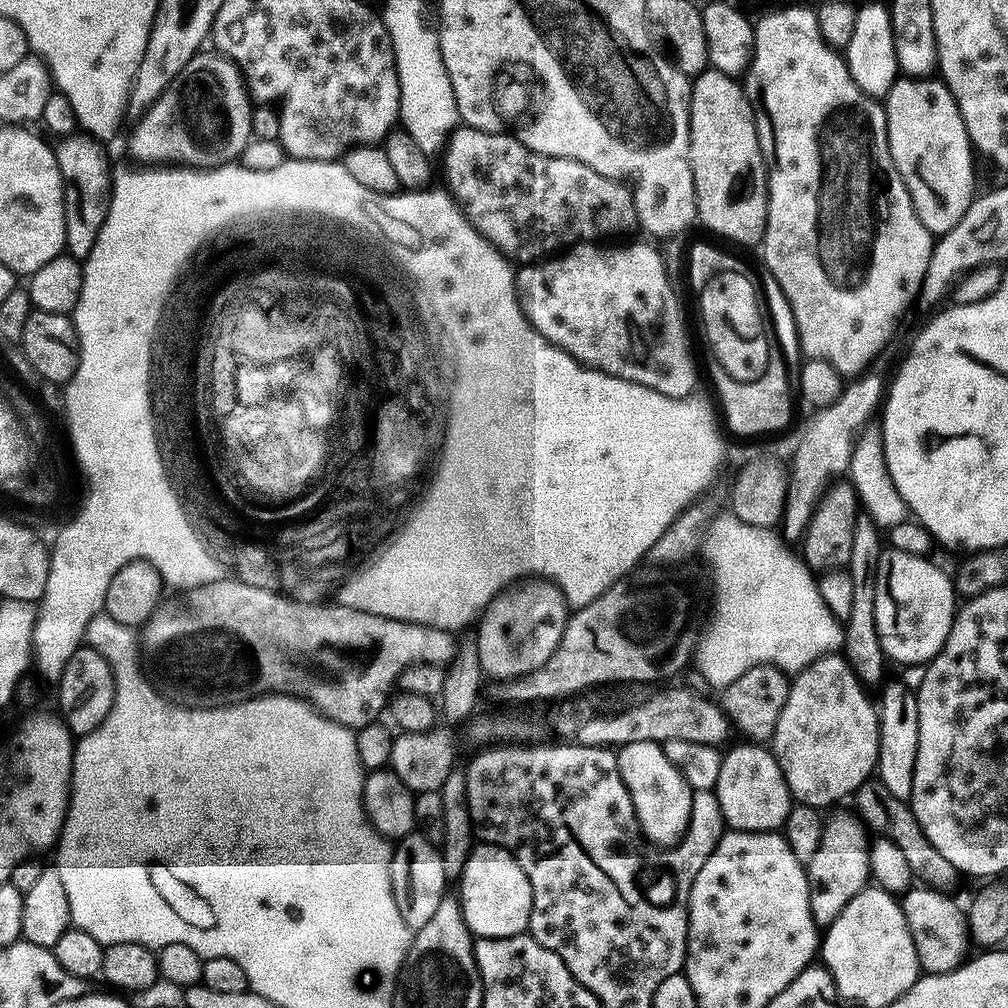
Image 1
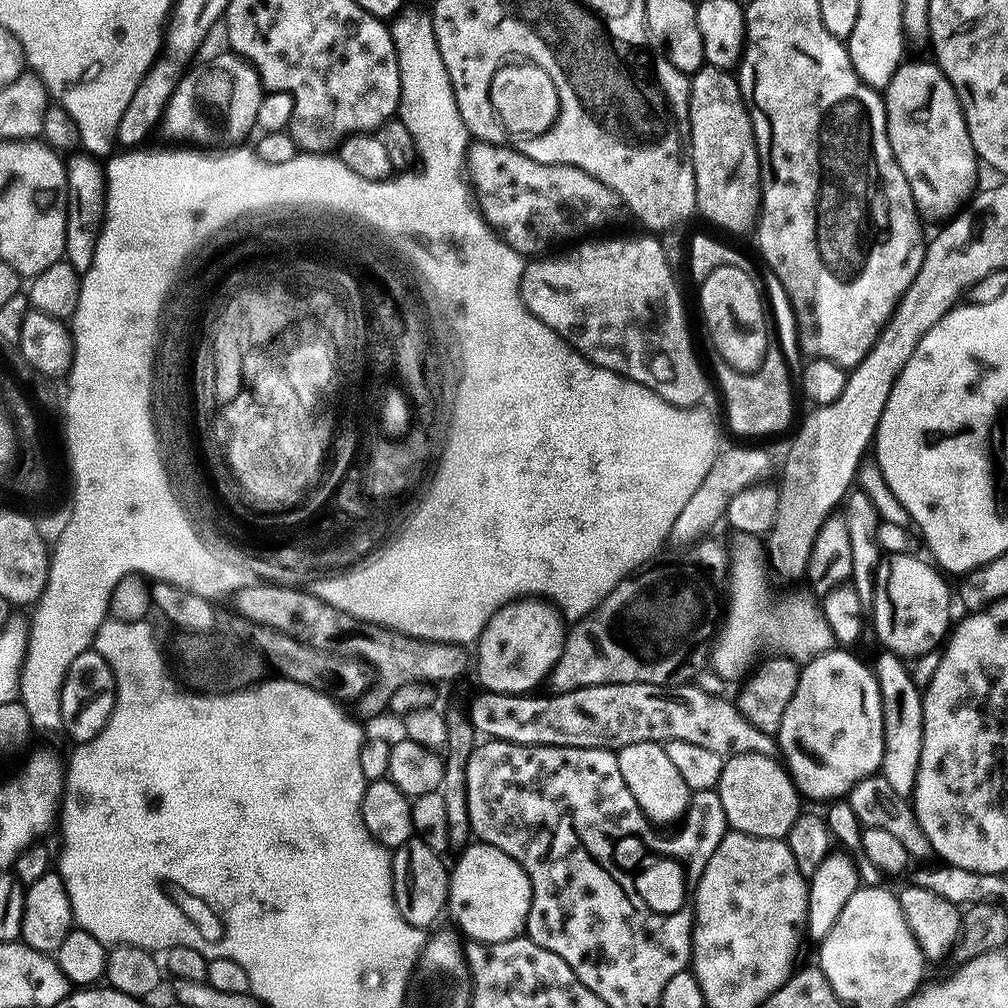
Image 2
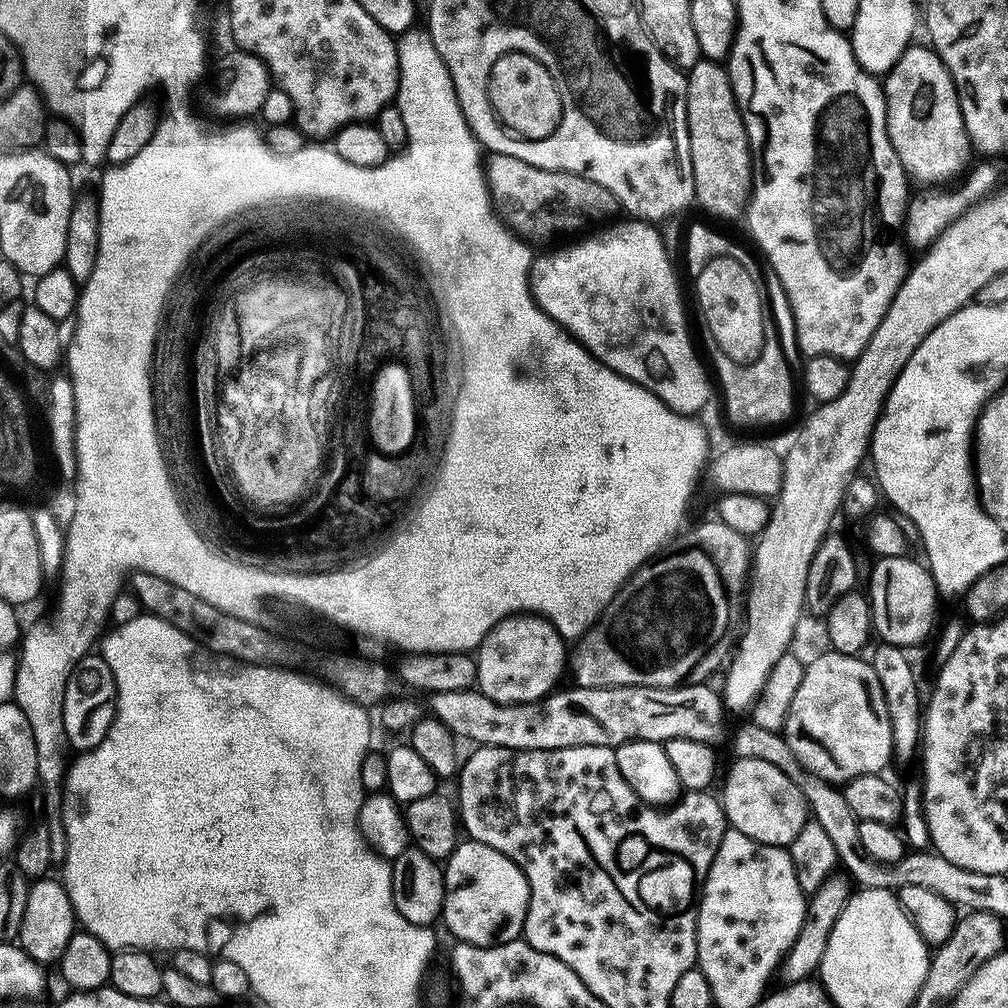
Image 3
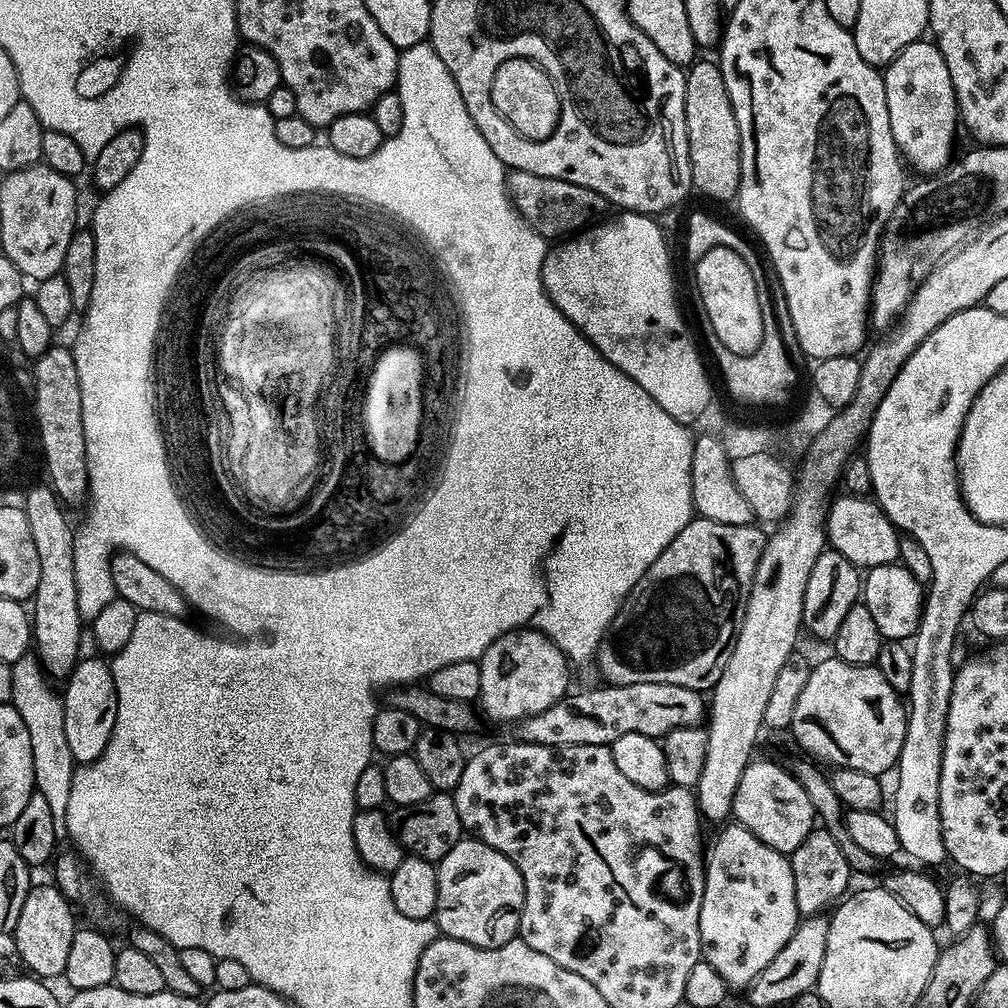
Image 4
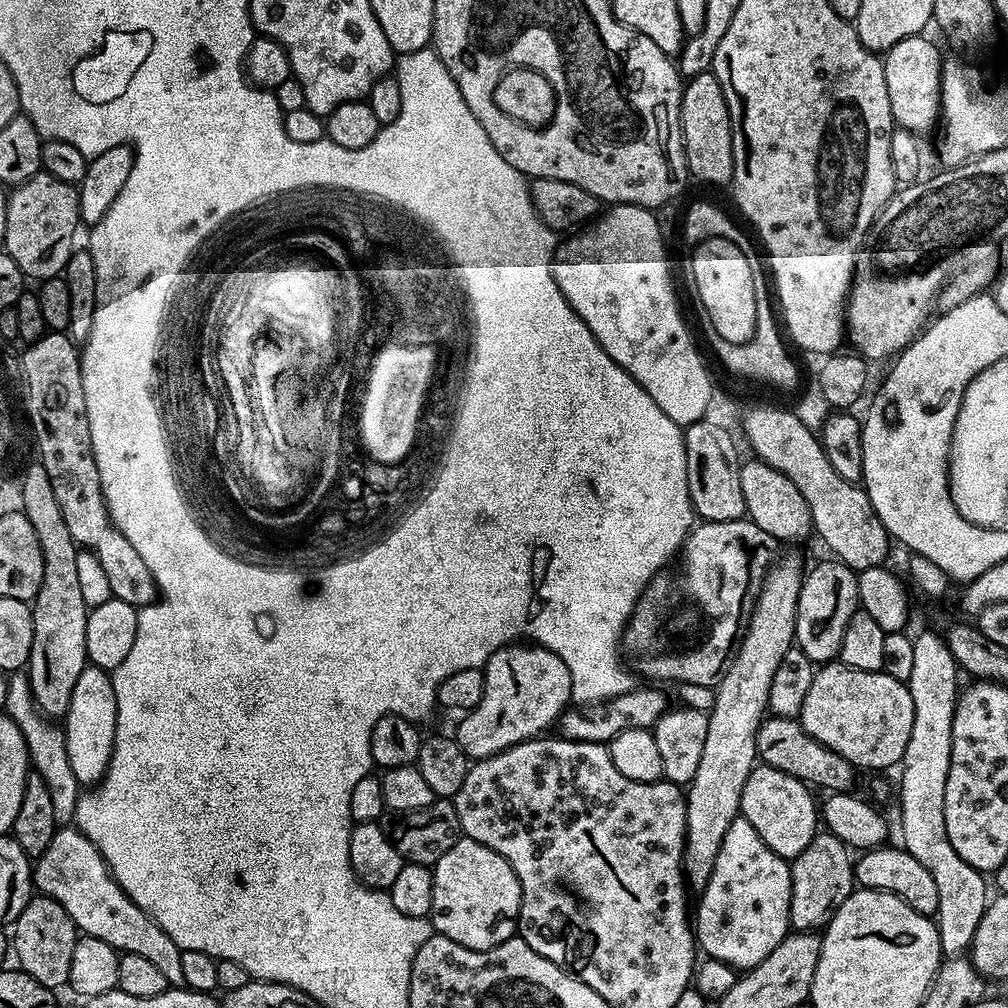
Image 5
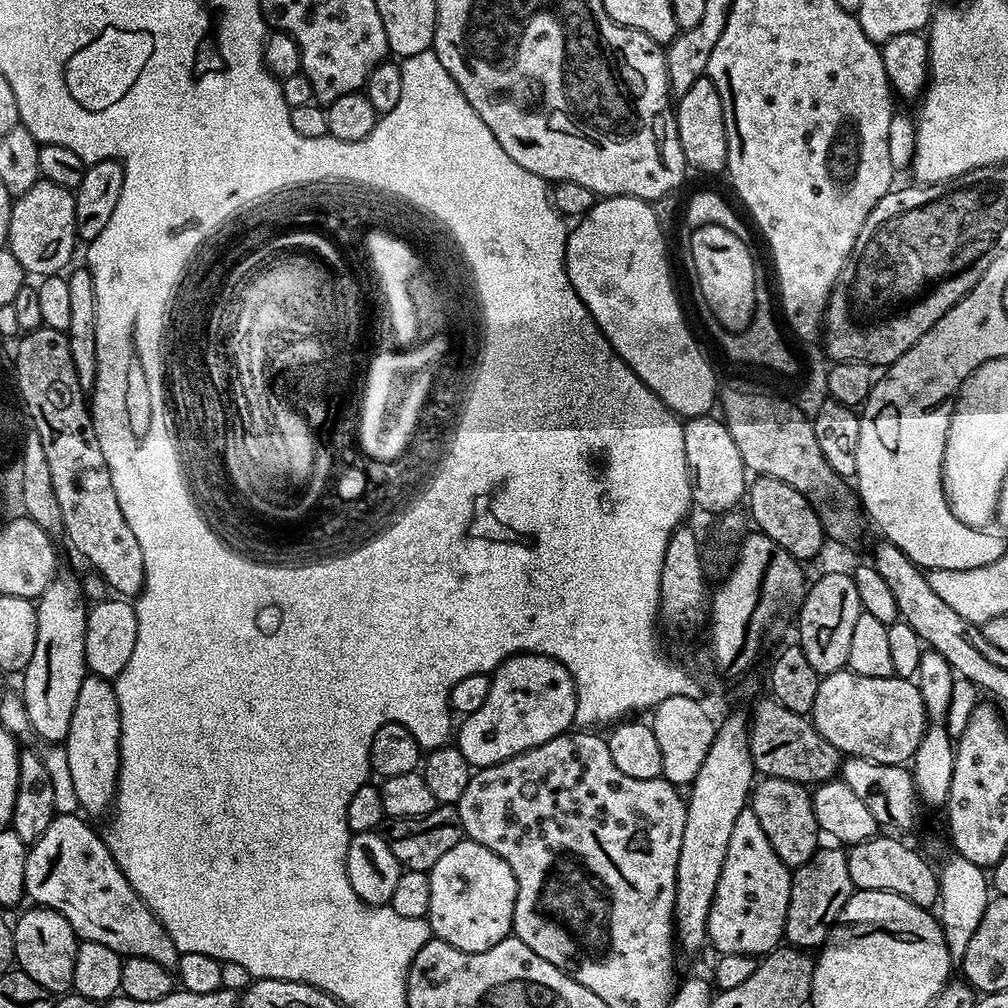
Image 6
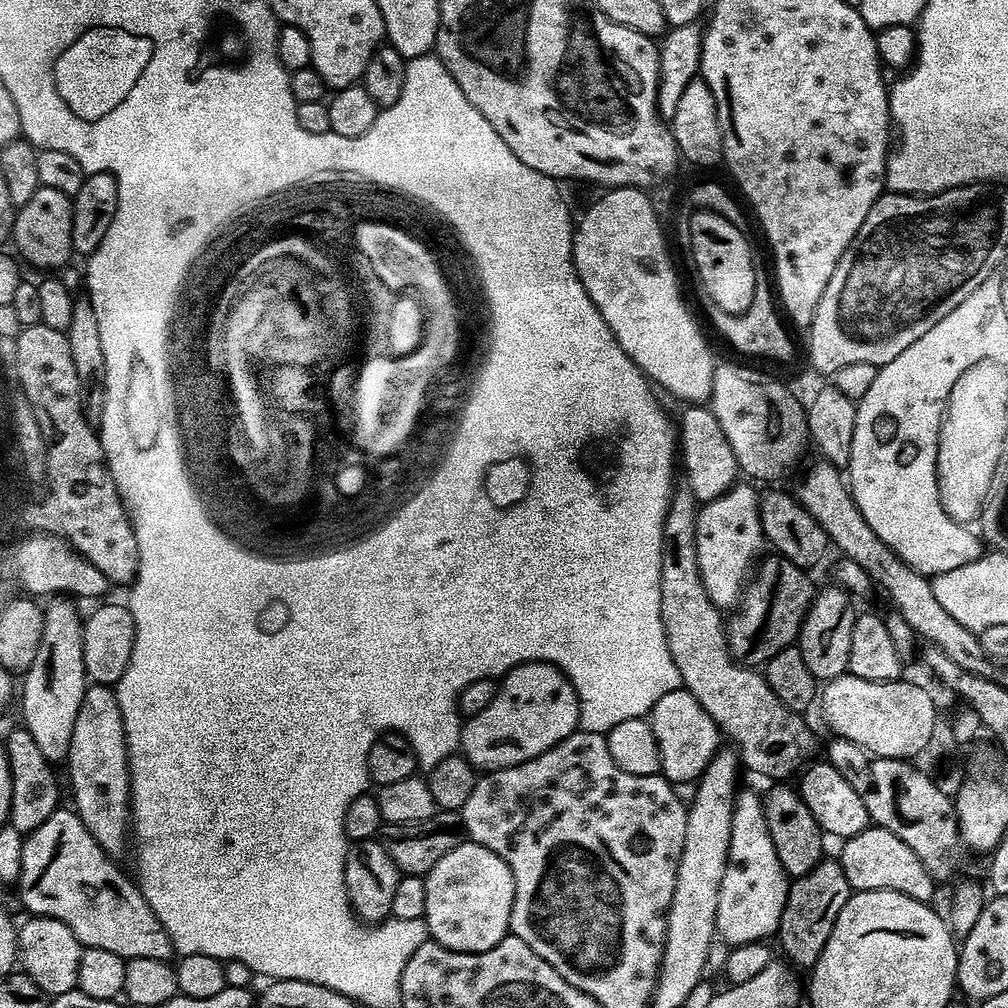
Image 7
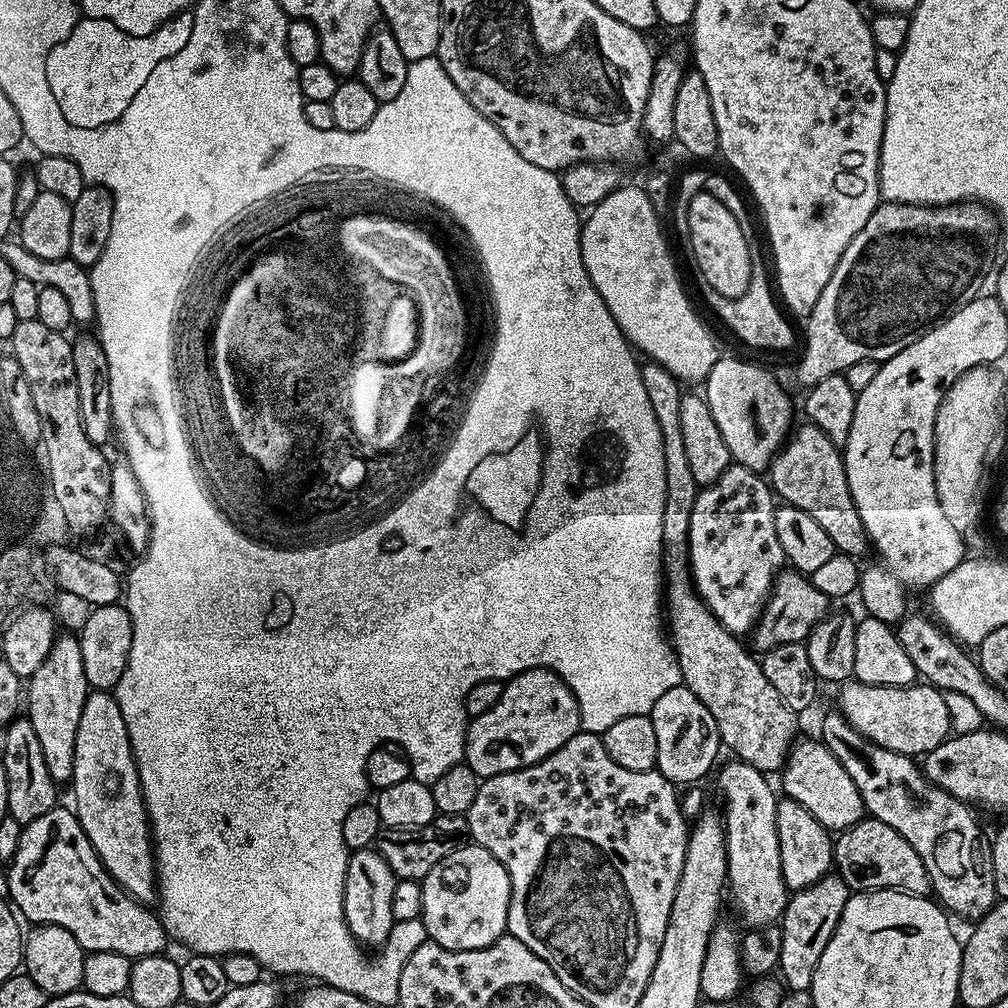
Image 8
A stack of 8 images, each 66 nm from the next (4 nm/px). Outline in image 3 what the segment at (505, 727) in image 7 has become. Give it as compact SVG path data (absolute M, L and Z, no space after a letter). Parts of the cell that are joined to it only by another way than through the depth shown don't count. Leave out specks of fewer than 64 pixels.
M535 614L507 616L505 620L498 622L498 626L494 626L494 630L490 630L490 634L486 634L486 638L475 653L475 687L495 704L529 704L540 700L559 685L556 683L559 682L560 675L566 672L564 647L566 647L564 637L558 634L558 630L549 620Z

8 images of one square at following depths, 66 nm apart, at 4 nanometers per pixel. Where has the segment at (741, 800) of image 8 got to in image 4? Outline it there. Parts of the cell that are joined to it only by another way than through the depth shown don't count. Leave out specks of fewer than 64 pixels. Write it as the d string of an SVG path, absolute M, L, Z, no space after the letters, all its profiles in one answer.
M728 822L721 828L704 861L704 893L698 918L700 951L729 989L744 990L790 942L801 915L794 902L791 859L766 846L740 824Z

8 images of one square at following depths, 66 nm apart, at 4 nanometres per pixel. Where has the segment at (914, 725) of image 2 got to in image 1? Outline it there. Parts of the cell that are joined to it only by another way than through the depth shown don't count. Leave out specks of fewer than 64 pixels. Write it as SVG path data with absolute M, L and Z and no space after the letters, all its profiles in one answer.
M890 680L883 685L885 688L880 700L878 696L880 749L876 759L876 772L878 779L886 786L886 790L890 790L890 794L894 794L894 798L911 801L914 762L918 758L918 702L911 687L908 689L900 680Z

